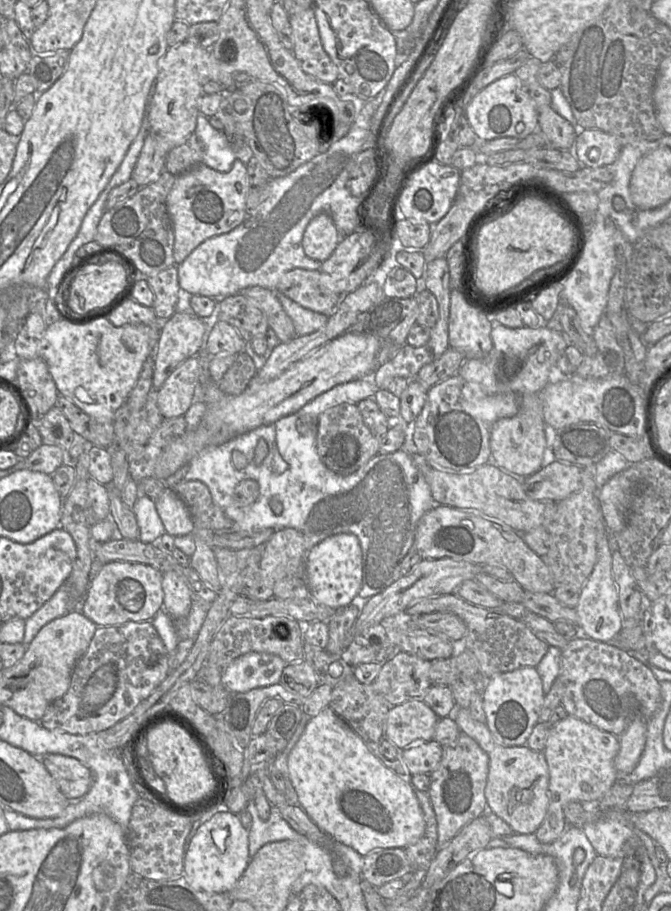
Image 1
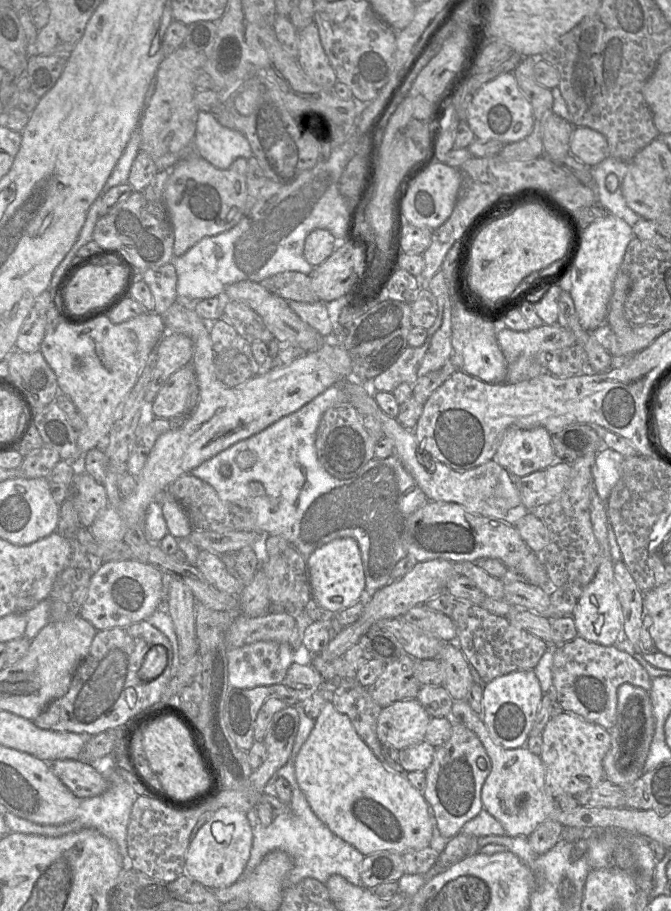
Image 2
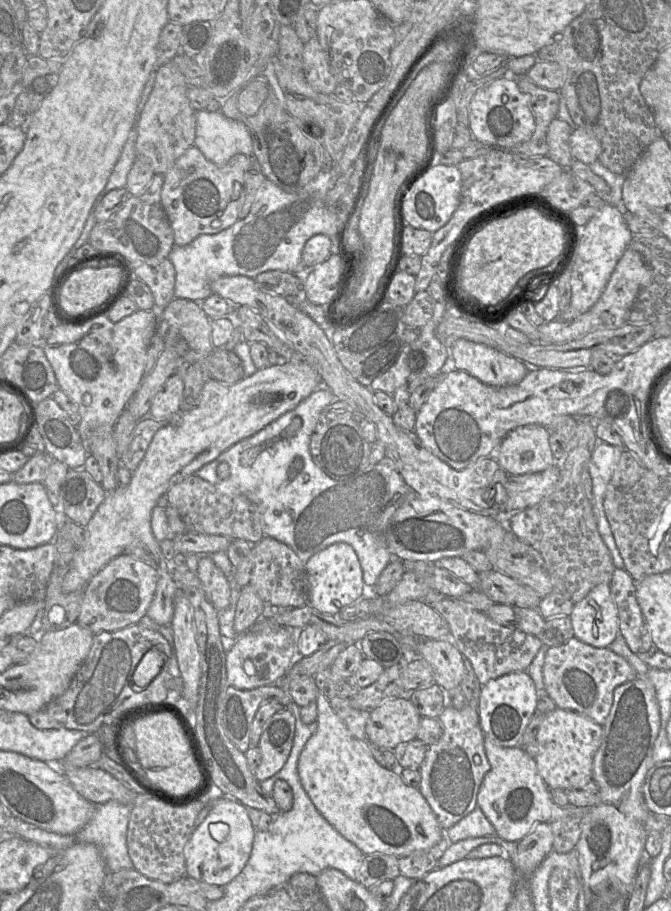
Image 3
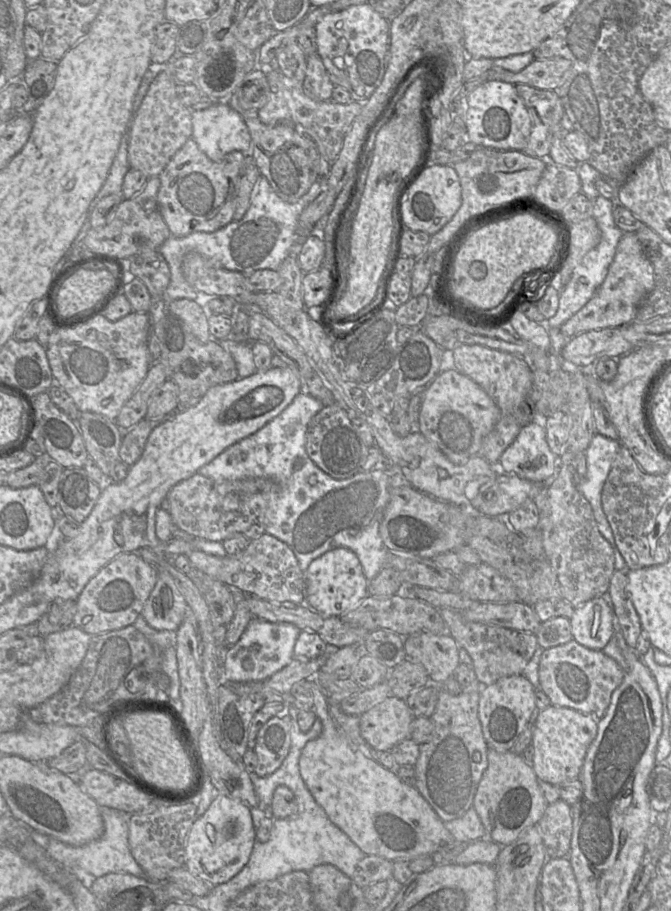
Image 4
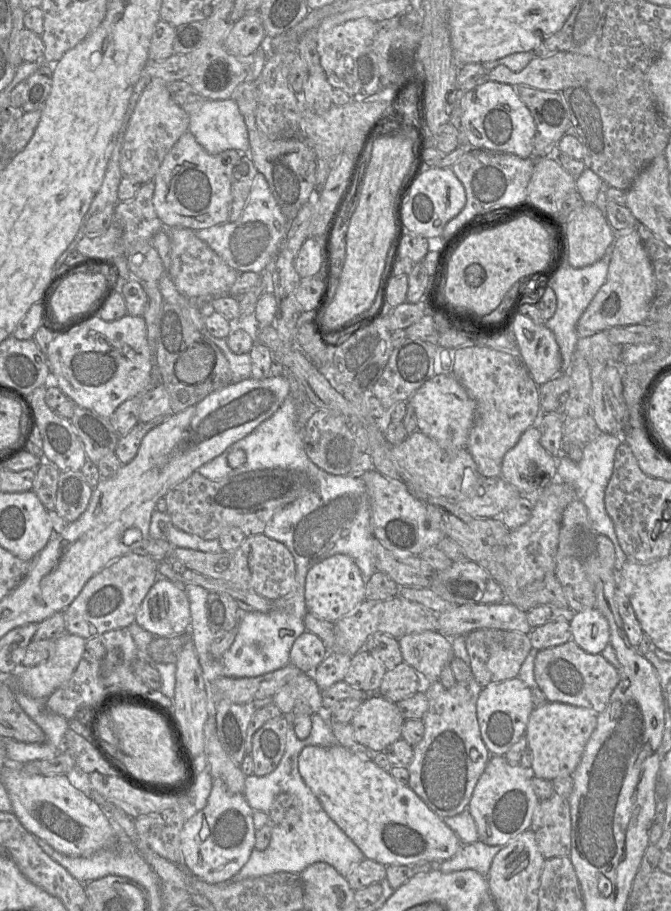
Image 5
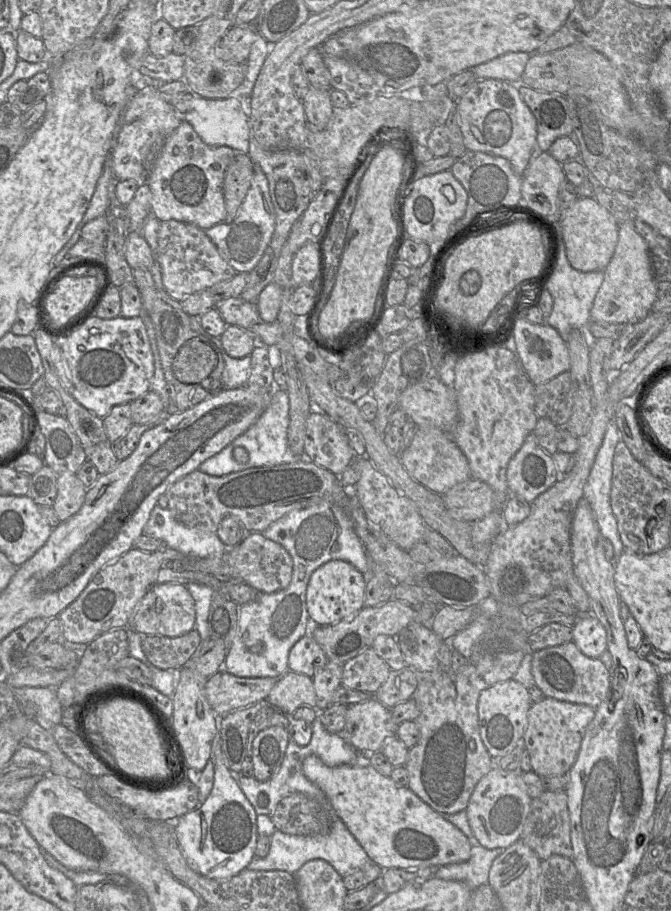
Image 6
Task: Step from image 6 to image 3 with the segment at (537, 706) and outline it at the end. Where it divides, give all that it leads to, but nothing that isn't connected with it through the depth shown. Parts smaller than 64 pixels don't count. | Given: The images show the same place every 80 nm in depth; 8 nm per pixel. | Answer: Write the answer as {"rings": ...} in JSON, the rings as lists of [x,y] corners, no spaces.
{"rings":[[[557,707],[544,714],[536,735],[537,769],[549,789],[570,790],[587,784],[592,779],[593,759],[602,740],[602,725],[589,717]]]}

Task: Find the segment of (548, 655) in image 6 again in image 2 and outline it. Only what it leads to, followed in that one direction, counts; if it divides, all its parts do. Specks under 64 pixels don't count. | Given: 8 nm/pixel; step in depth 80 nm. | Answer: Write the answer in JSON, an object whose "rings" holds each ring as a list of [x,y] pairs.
{"rings":[[[577,635],[556,647],[552,666],[553,690],[565,712],[610,730],[616,722],[617,689],[624,683],[650,692],[652,678],[645,668],[628,653],[613,646],[603,646]]]}

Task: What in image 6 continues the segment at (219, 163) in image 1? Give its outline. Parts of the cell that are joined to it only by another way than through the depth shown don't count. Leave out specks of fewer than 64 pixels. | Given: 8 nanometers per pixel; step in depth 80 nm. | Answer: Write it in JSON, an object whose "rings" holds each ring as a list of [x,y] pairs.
{"rings":[[[234,94],[225,99],[205,99],[194,97],[190,107],[184,114],[187,121],[209,146],[228,146],[236,153],[248,154],[250,139],[250,98]]]}

